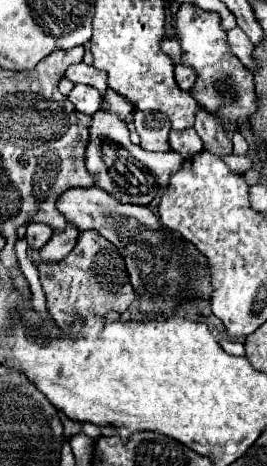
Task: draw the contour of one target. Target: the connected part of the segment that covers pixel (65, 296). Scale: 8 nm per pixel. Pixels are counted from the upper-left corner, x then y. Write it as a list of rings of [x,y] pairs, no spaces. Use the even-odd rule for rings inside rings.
[[[82,231],[74,251],[62,261],[56,263],[38,261],[36,267],[46,295],[46,309],[52,315],[52,319],[66,329],[74,323],[74,317],[78,317],[78,313],[82,315],[82,311],[102,315],[108,313],[110,309],[116,309],[124,313],[136,297],[118,249],[108,239],[104,239],[100,233],[94,231]]]

